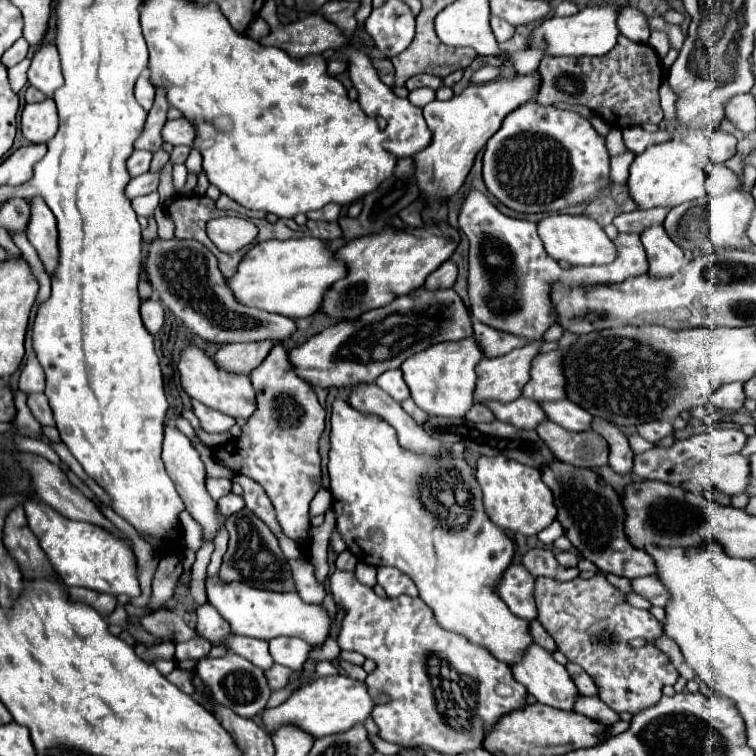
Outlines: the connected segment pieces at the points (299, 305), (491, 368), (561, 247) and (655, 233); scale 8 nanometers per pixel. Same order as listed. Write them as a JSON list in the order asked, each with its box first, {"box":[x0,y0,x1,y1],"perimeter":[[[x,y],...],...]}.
[{"box":[226,240,346,318],"perimeter":[[[268,240],[254,244],[238,266],[234,278],[226,280],[236,300],[244,306],[276,312],[288,318],[306,318],[320,310],[328,288],[346,276],[346,264],[334,258],[326,240]]]},{"box":[476,340,544,404],"perimeter":[[[544,340],[530,342],[522,348],[498,358],[482,358],[478,364],[478,384],[476,384],[476,404],[482,400],[512,402],[520,398],[524,384],[530,380],[530,364],[540,352]]]},{"box":[538,214,616,266],"perimeter":[[[550,214],[538,222],[538,236],[546,248],[546,252],[554,260],[564,260],[572,266],[590,266],[590,264],[610,264],[616,258],[616,248],[612,240],[604,234],[598,222],[586,216],[570,216],[570,214]]]},{"box":[642,226,684,278],"perimeter":[[[652,226],[642,232],[642,244],[648,254],[648,274],[654,278],[674,276],[684,264],[684,252],[668,238],[662,226]]]}]

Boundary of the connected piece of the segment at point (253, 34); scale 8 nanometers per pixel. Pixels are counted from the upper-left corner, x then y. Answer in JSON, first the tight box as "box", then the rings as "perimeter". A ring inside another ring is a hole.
{"box":[246,18,270,40],"perimeter":[[[256,18],[254,22],[250,22],[250,28],[246,30],[246,34],[254,40],[260,40],[262,36],[266,36],[270,32],[270,26],[262,20],[262,18]]]}

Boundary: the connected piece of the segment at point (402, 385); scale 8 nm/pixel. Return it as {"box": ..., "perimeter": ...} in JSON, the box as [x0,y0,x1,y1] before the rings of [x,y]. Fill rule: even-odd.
{"box":[376,370,410,402],"perimeter":[[[388,370],[386,374],[378,376],[378,382],[376,382],[384,392],[388,392],[394,400],[402,402],[406,398],[410,398],[410,392],[406,388],[406,382],[402,380],[402,372],[400,370]]]}

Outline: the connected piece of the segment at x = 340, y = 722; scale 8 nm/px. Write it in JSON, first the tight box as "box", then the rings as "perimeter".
{"box":[262,674,388,738],"perimeter":[[[336,674],[336,676],[318,678],[306,688],[296,690],[284,704],[264,710],[262,720],[270,732],[274,732],[282,724],[296,724],[308,734],[322,738],[322,736],[330,736],[336,732],[348,732],[354,724],[364,724],[366,718],[372,714],[372,708],[378,704],[386,704],[386,702],[388,702],[386,694],[372,698],[366,688],[366,682],[352,680],[346,674]]]}

